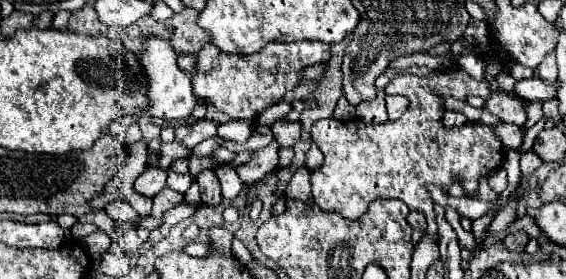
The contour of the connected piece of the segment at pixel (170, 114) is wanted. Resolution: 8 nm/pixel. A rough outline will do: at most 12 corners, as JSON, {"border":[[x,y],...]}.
{"border":[[160,37],[142,57],[148,117],[186,119],[196,105],[190,75]]}

